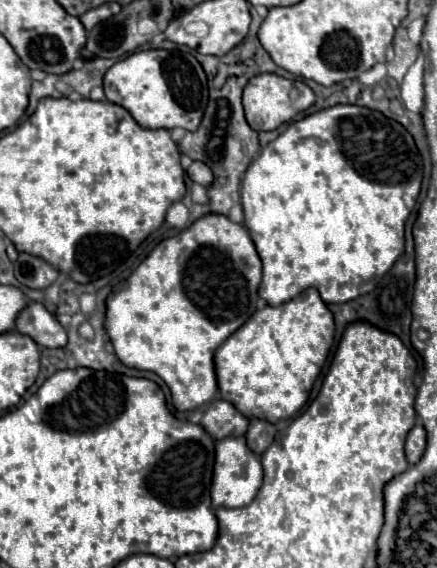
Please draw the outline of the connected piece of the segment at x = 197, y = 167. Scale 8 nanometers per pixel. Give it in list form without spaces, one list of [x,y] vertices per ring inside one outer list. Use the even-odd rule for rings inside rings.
[[[193,161],[191,167],[187,169],[187,175],[189,175],[191,181],[195,181],[195,183],[199,183],[203,187],[209,187],[213,183],[211,169],[205,163],[201,163],[201,161]]]

